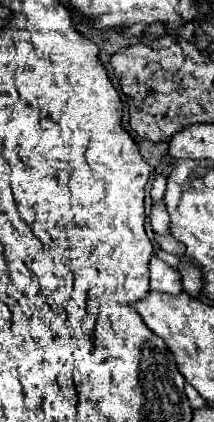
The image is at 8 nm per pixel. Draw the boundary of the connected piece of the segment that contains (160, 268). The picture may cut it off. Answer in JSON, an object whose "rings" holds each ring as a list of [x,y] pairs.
{"rings":[[[153,257],[149,263],[149,269],[151,269],[151,289],[153,291],[161,291],[169,295],[179,295],[183,291],[181,273],[165,265],[161,259]]]}

